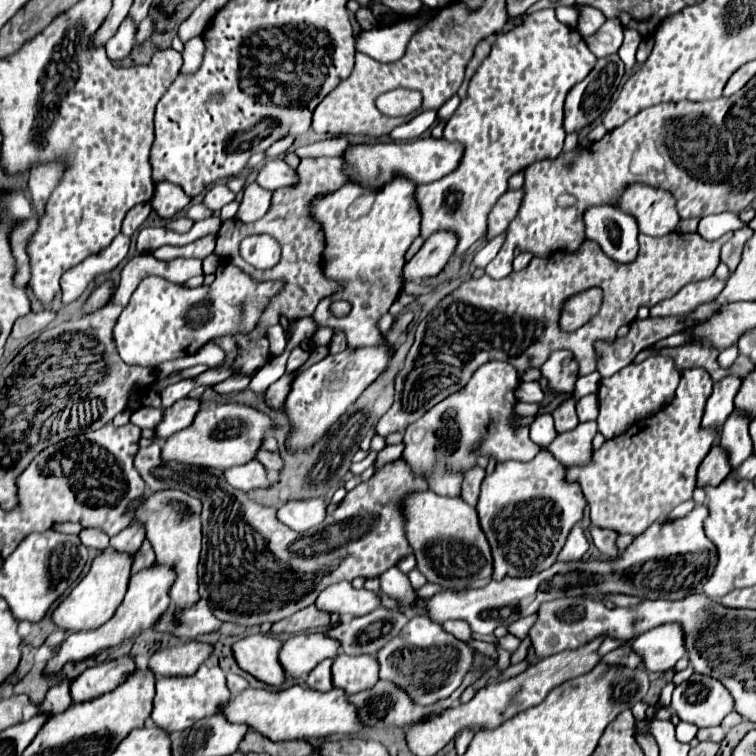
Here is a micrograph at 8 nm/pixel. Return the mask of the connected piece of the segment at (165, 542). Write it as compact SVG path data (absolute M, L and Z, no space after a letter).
M145 490L145 496L139 500L135 498L129 504L129 510L135 514L133 522L145 528L147 540L151 542L157 564L167 564L175 570L177 578L169 590L171 604L175 604L175 610L187 610L197 604L201 598L197 592L197 564L199 564L199 550L201 550L201 502L181 490L159 490L151 492Z

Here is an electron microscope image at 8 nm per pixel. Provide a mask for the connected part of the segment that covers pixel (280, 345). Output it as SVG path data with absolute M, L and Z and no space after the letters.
M277 324L277 326L273 326L273 328L269 330L269 342L271 342L273 356L279 356L279 354L285 350L287 340L285 340L285 332L283 332L283 328L281 328L279 324Z

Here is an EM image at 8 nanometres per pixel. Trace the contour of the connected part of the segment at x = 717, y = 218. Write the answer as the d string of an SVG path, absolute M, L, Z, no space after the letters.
M721 212L721 214L715 214L715 216L707 216L699 222L699 234L705 238L705 240L717 240L721 238L725 232L731 232L731 230L737 230L741 226L747 226L737 214L731 214L731 212Z

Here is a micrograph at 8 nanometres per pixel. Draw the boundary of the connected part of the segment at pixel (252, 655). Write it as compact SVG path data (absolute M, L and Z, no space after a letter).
M255 634L235 642L233 652L237 664L257 680L271 686L281 686L287 680L285 670L279 662L281 646L283 644L269 634Z

